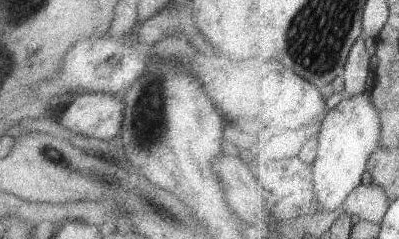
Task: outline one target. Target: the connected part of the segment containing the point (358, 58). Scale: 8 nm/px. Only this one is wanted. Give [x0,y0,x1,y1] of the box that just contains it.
[343,40,369,97]

